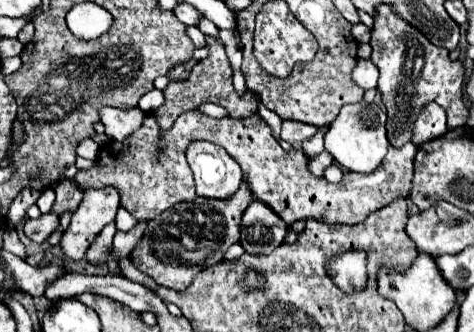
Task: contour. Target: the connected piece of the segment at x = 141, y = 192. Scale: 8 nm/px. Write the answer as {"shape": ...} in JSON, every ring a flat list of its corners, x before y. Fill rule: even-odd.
{"shape":[[197,109,179,115,173,129,167,131,163,139,159,137,159,125,155,117,147,113,143,125,133,131,123,143,109,141,109,145,103,145,99,149,95,165,87,171,79,171,73,177,73,183,83,191,115,187,121,197,121,207,127,209,137,221,155,219,165,209,171,209,181,201,193,202,196,199,194,177,185,152,187,145,197,139,207,139,211,143,221,145,241,165,243,183,251,187,251,195,257,201,267,203,267,207,271,207,289,227,301,219,317,219,331,225,363,223,363,219,371,211,389,205,393,199,407,199,411,193,413,157,417,153,417,147,413,143,407,143,401,149,389,147,389,153,385,155,383,163,373,173,365,175,345,171,339,183,327,183,323,177,309,175,307,159,301,151,283,151,271,133,271,127,263,123,259,115,251,115,247,119,215,119],[161,143,165,145,163,151,159,151]]}

